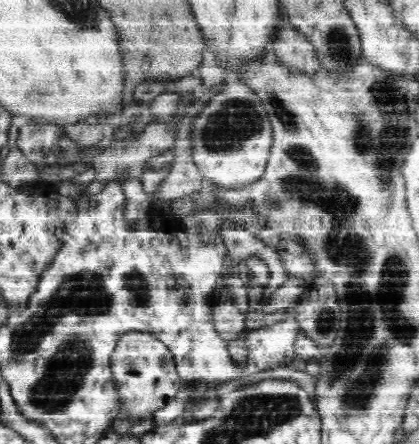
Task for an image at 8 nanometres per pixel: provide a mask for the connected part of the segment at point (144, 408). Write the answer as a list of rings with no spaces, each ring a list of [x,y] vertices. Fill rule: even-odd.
[[[148,330],[126,331],[120,336],[111,355],[111,370],[125,399],[121,412],[130,411],[145,417],[170,403],[178,395],[182,381],[172,350],[161,337]]]

